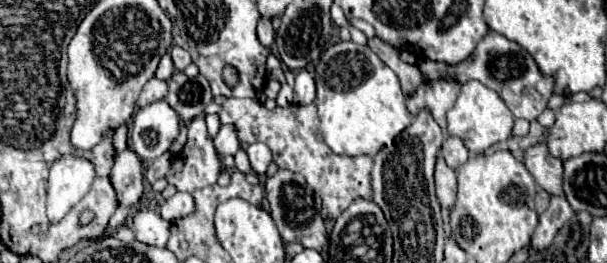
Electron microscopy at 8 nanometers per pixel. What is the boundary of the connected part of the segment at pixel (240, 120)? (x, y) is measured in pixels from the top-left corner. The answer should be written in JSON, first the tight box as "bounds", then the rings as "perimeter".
{"bounds":[221,99,373,219],"perimeter":[[[227,99],[223,103],[221,111],[221,123],[233,123],[239,129],[239,139],[247,145],[251,143],[265,143],[275,163],[281,169],[297,171],[301,173],[307,183],[313,187],[313,191],[323,199],[323,215],[329,219],[335,219],[349,203],[361,195],[371,197],[371,179],[369,171],[373,167],[373,157],[369,155],[335,155],[321,139],[319,135],[319,119],[317,119],[317,107],[311,105],[289,105],[289,107],[275,107],[269,111],[265,105],[261,105],[255,99]]]}

